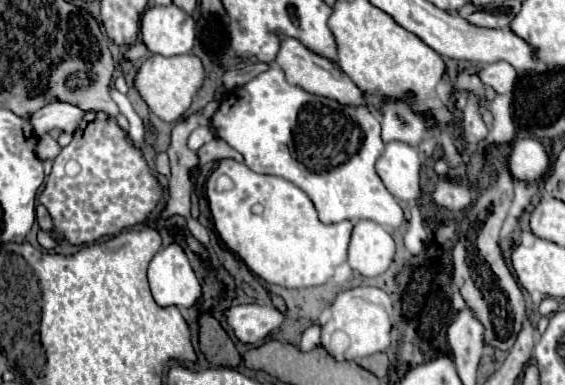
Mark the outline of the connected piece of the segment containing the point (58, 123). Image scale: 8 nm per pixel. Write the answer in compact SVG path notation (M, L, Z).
M50 102L44 108L40 108L38 112L34 112L30 116L30 122L34 124L34 132L38 136L48 134L52 130L60 130L60 132L76 132L82 118L84 118L84 110L76 104L68 104L68 102Z

